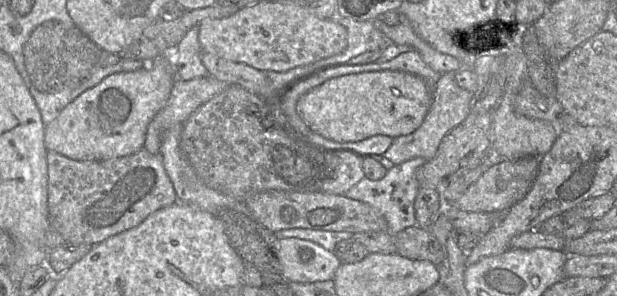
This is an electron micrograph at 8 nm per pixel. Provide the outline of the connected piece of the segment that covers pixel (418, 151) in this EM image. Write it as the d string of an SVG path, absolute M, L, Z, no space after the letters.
M455 73L441 74L440 78L430 87L432 100L424 121L411 134L393 138L391 146L382 155L384 158L395 165L417 157L422 157L426 161L430 160L435 156L444 136L467 118L475 102L475 95L457 84Z

